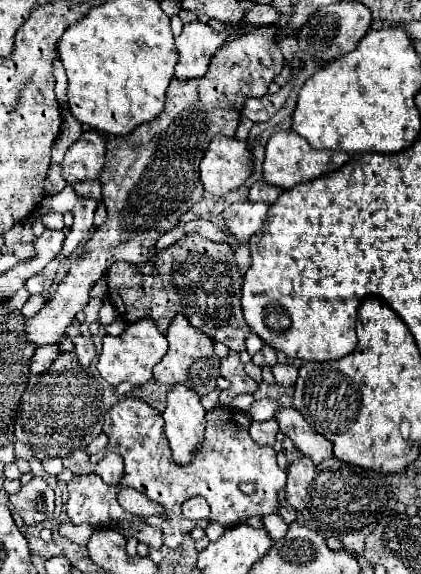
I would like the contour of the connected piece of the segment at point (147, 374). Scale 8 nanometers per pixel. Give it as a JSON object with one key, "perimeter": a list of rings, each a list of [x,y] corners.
{"perimeter":[[[141,319],[129,325],[119,337],[113,335],[103,337],[103,349],[99,355],[97,371],[109,385],[119,385],[123,381],[129,381],[131,385],[145,385],[153,377],[153,367],[165,353],[167,353],[167,339],[157,331],[151,319]]]}

